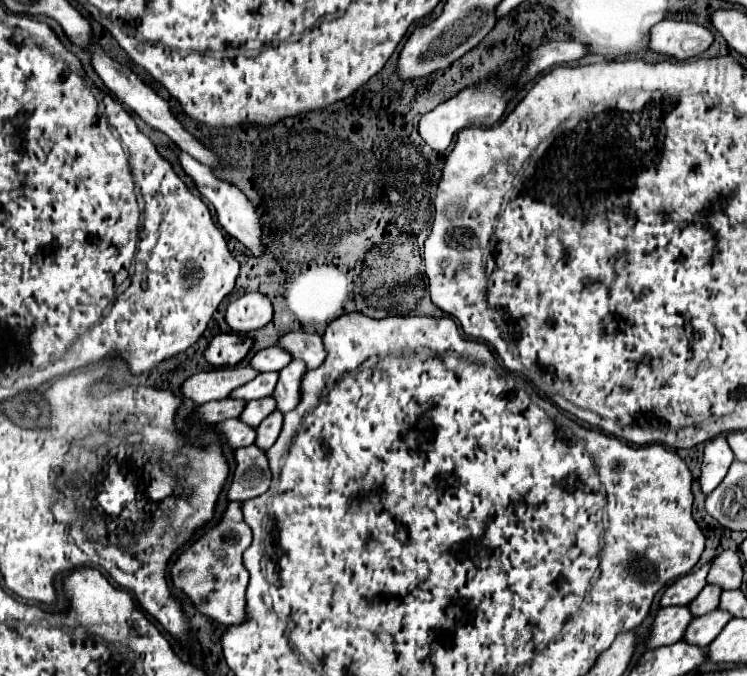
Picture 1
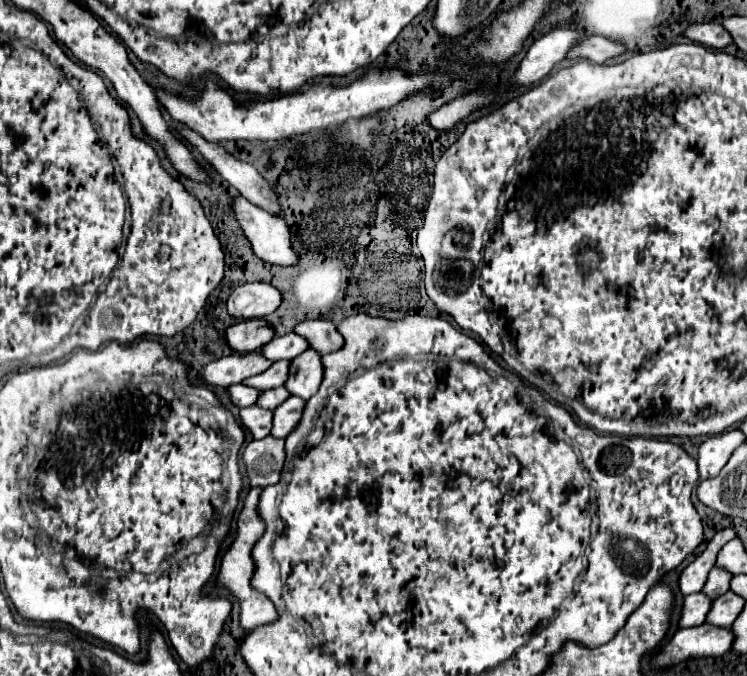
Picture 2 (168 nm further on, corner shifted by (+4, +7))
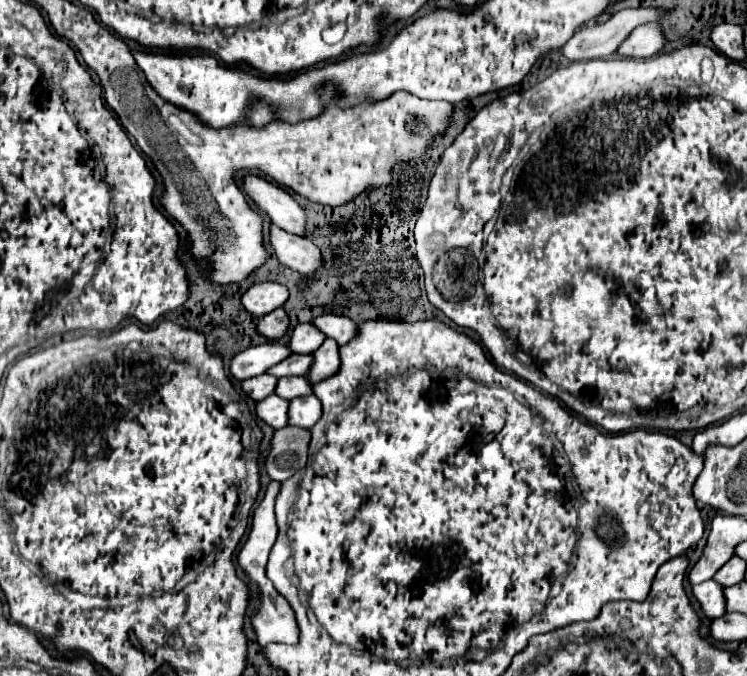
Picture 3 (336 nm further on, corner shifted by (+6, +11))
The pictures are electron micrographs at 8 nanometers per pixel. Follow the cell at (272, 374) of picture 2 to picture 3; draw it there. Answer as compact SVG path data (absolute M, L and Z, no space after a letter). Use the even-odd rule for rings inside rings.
M292 354L286 360L282 360L280 364L272 366L268 370L268 374L278 376L278 378L282 378L282 376L304 376L304 374L308 374L312 360L314 360L312 354Z

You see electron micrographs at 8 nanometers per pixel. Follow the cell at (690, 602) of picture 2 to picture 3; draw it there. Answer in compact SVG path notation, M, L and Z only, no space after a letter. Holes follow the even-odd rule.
M708 580L694 586L694 596L700 602L704 614L708 618L720 618L726 614L726 598L724 598L724 586L716 580Z

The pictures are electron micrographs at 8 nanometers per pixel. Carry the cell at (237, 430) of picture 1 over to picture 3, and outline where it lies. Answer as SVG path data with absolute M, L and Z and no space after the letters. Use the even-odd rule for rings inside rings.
M270 394L266 400L258 402L256 406L258 418L276 430L284 428L288 426L288 404L290 404L288 400L282 400L280 396Z

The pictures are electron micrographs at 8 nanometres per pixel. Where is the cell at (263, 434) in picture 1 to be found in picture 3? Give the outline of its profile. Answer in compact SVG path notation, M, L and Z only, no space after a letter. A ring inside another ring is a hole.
M314 394L290 400L290 426L312 428L320 420L320 416L322 404Z

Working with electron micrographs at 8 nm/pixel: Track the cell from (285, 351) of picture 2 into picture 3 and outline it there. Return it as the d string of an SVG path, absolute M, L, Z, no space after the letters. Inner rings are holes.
M298 324L292 332L292 340L288 346L292 348L292 352L312 354L322 346L324 340L326 340L326 336L322 332L318 332L318 328L314 324Z

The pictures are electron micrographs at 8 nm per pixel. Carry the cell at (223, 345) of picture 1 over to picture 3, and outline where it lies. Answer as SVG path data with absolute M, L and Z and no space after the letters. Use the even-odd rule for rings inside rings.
M278 308L274 312L270 312L268 316L260 318L258 322L258 332L270 340L278 340L286 334L288 330L288 324L290 324L290 318L286 314L284 308Z

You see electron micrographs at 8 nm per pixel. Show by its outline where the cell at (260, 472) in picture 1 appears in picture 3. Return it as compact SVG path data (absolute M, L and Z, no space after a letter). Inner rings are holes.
M286 426L274 432L270 442L270 454L266 460L266 472L272 480L288 480L308 462L310 430L298 426Z

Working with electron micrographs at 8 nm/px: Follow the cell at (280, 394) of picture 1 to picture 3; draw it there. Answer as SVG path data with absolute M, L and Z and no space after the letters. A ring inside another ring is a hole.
M326 338L324 344L314 352L314 368L306 374L312 384L322 382L330 376L334 376L340 368L340 354L338 354L338 342L332 338Z

